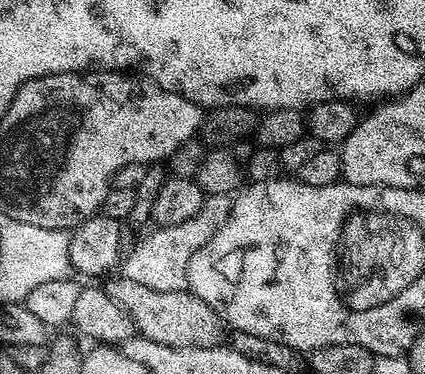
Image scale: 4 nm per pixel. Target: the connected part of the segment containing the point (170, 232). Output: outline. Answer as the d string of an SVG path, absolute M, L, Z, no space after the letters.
M212 194L204 197L201 212L197 212L193 220L152 229L152 234L144 233L144 238L128 254L126 251L121 262L122 277L129 282L145 284L145 288L153 288L157 292L187 290L189 260L193 260L195 253L227 223L227 218L231 215L231 203L232 199L228 195Z

